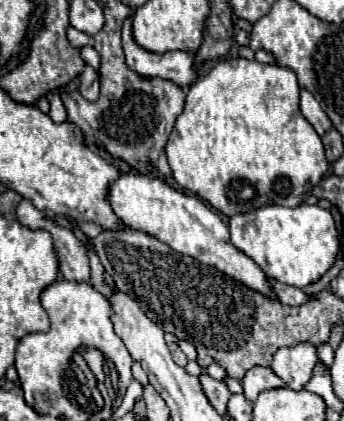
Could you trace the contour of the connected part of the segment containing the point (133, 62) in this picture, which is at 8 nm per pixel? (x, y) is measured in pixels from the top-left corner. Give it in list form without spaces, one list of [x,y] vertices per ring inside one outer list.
[[[131,18],[123,24],[123,52],[127,66],[143,78],[171,80],[177,86],[187,86],[197,78],[195,56],[191,52],[153,54],[139,48],[131,36]]]

